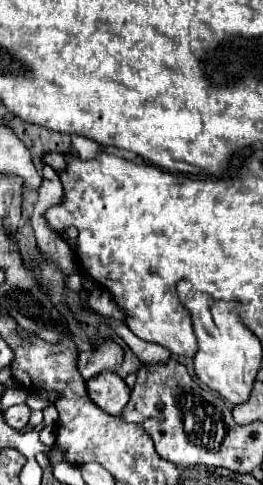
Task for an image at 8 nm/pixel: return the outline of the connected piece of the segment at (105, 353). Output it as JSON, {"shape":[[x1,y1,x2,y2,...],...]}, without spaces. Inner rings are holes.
{"shape":[[107,342,107,344,101,344,93,352,79,350,77,370,83,378,89,378,103,370,115,370,115,366,121,362,121,358,123,358,121,346,117,346,115,342]]}

